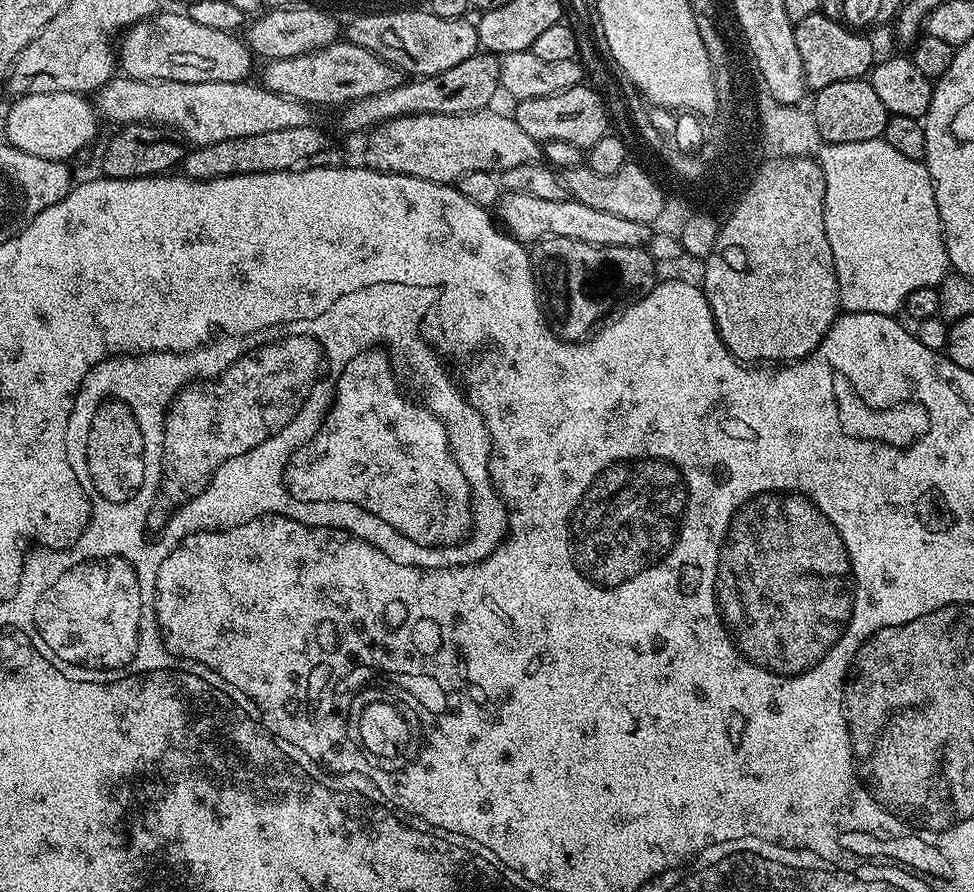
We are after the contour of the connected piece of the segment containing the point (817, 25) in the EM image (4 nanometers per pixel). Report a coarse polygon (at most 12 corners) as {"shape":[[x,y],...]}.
{"shape":[[823,11],[794,24],[812,90],[867,77],[871,42]]}

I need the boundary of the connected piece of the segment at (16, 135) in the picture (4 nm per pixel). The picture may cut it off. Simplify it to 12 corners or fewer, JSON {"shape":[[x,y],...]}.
{"shape":[[27,92],[4,120],[7,143],[71,161],[96,136],[79,92]]}

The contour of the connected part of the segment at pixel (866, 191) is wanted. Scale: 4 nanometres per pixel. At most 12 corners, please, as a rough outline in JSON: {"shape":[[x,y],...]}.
{"shape":[[824,144],[844,312],[896,316],[950,265],[930,170]]}

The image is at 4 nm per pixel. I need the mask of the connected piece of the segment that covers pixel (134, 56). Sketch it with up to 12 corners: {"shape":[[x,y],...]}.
{"shape":[[157,11],[123,33],[135,80],[244,82],[239,35]]}

